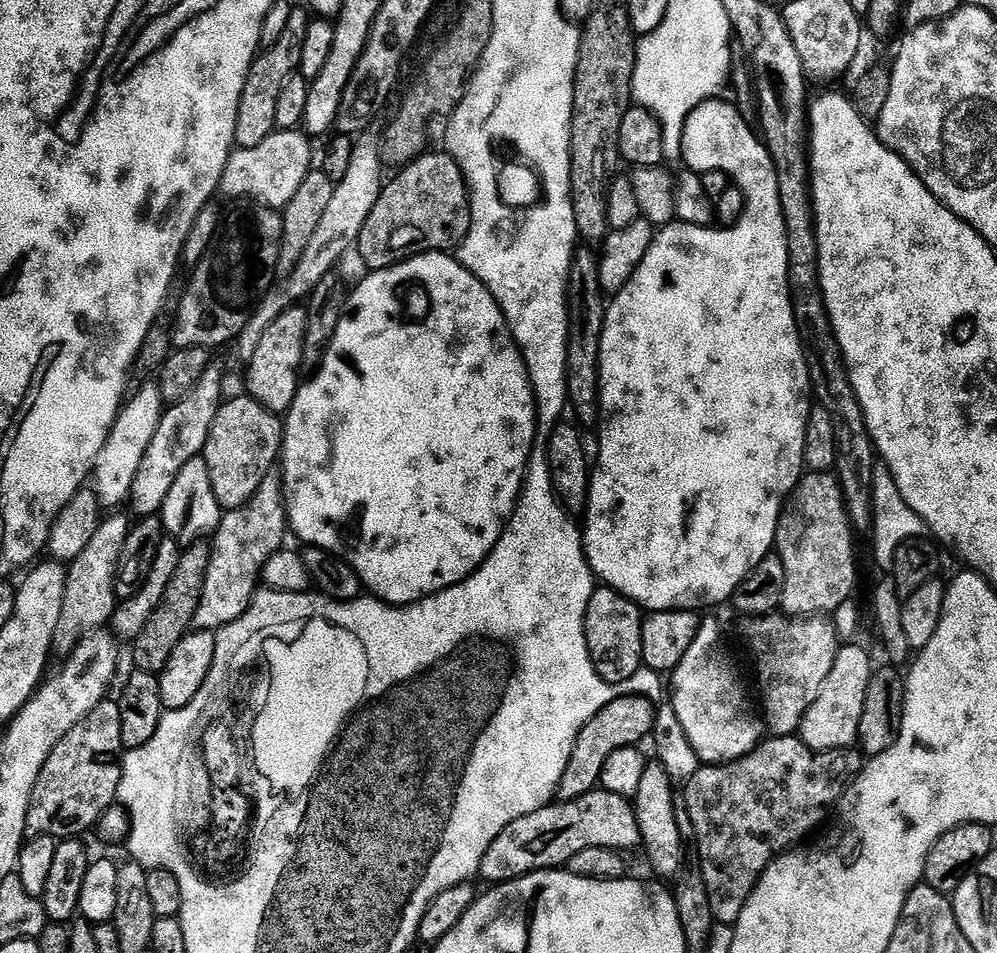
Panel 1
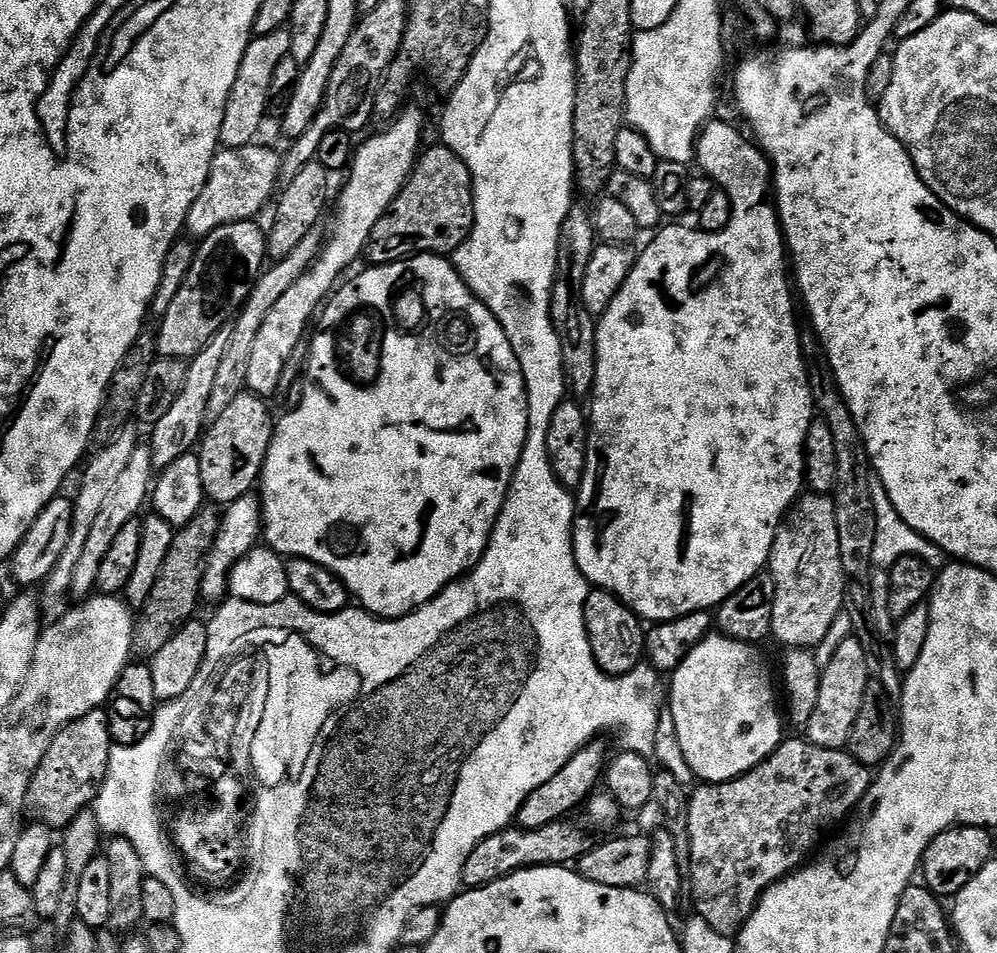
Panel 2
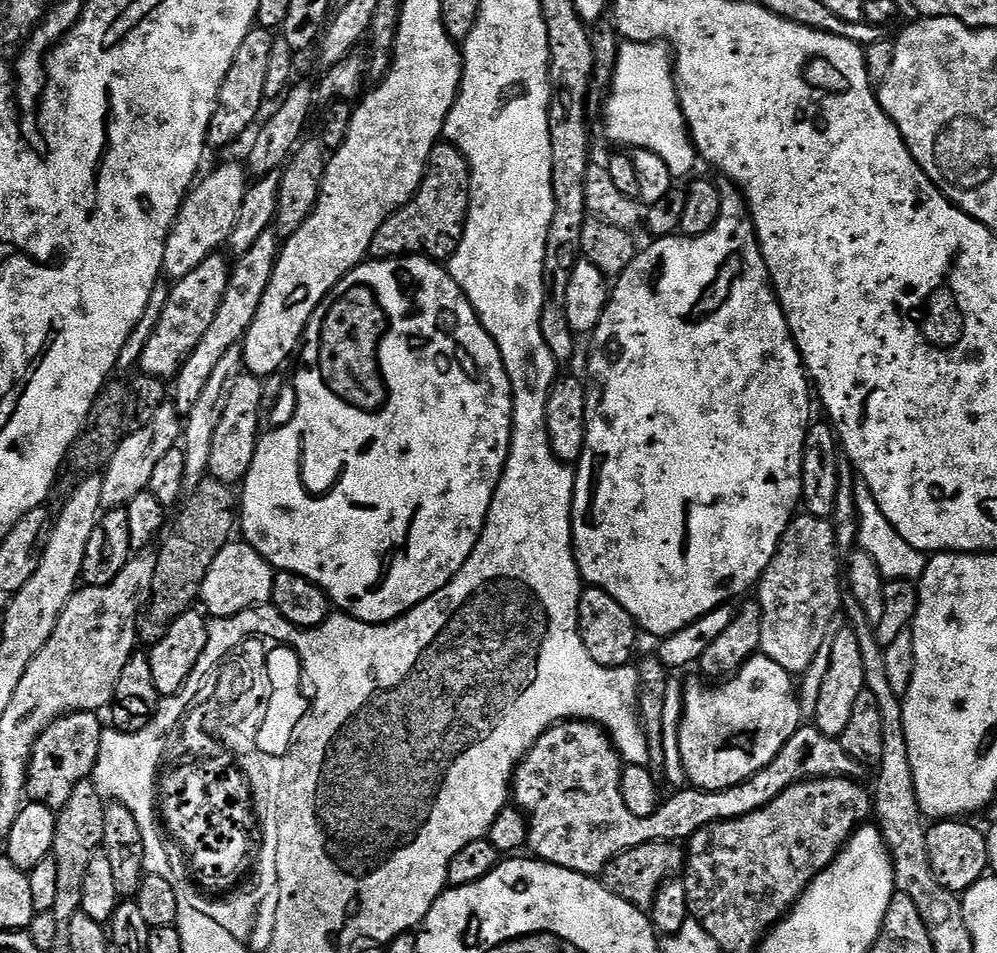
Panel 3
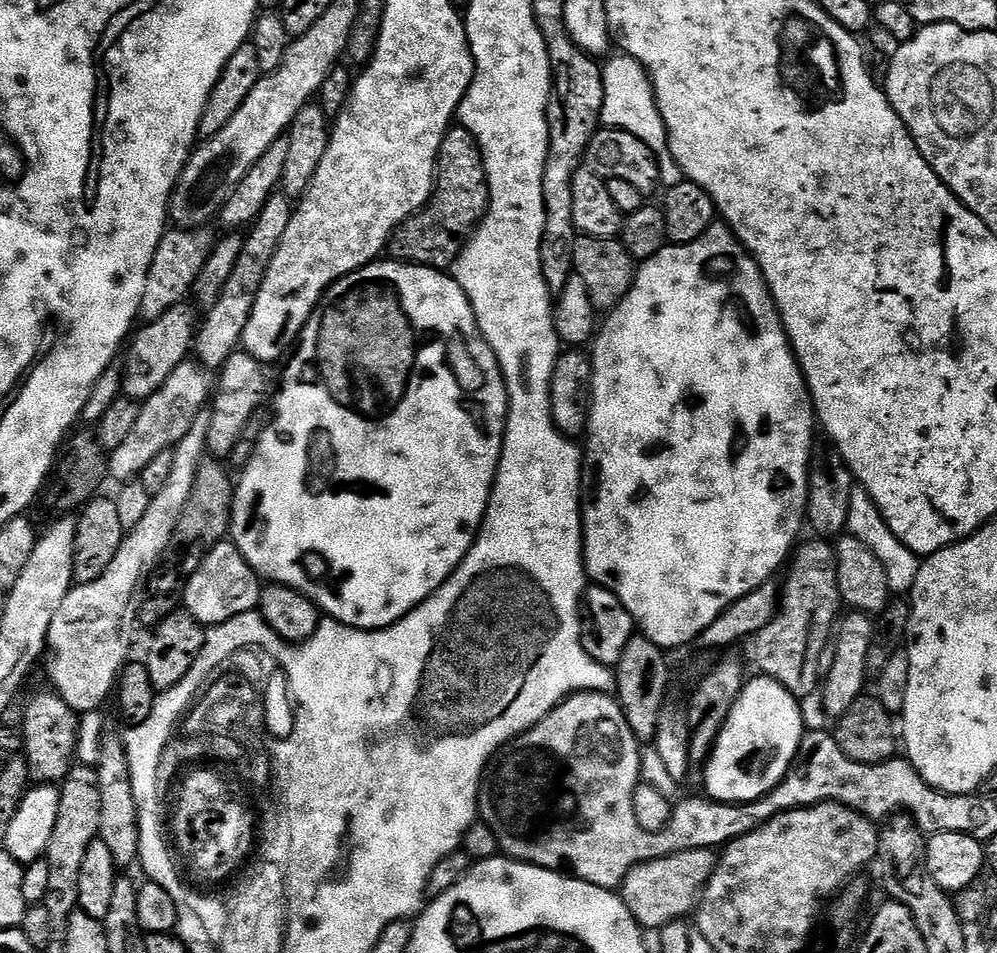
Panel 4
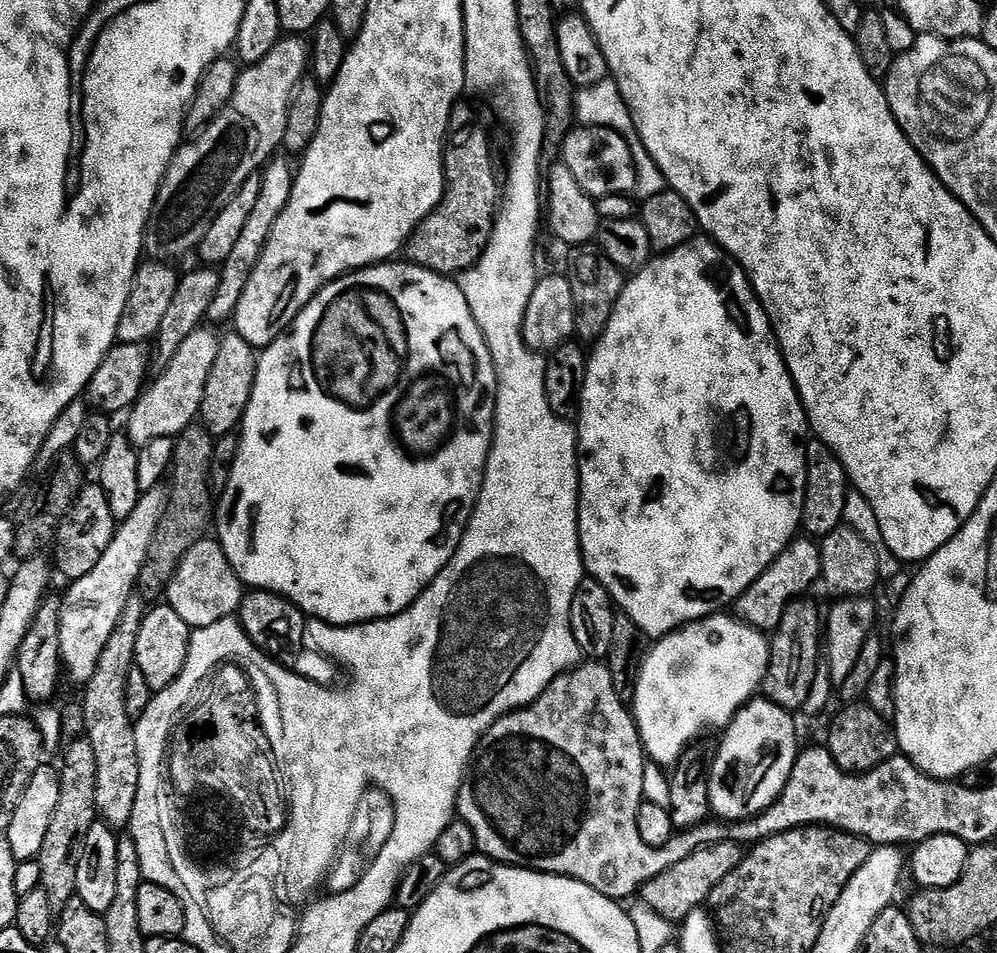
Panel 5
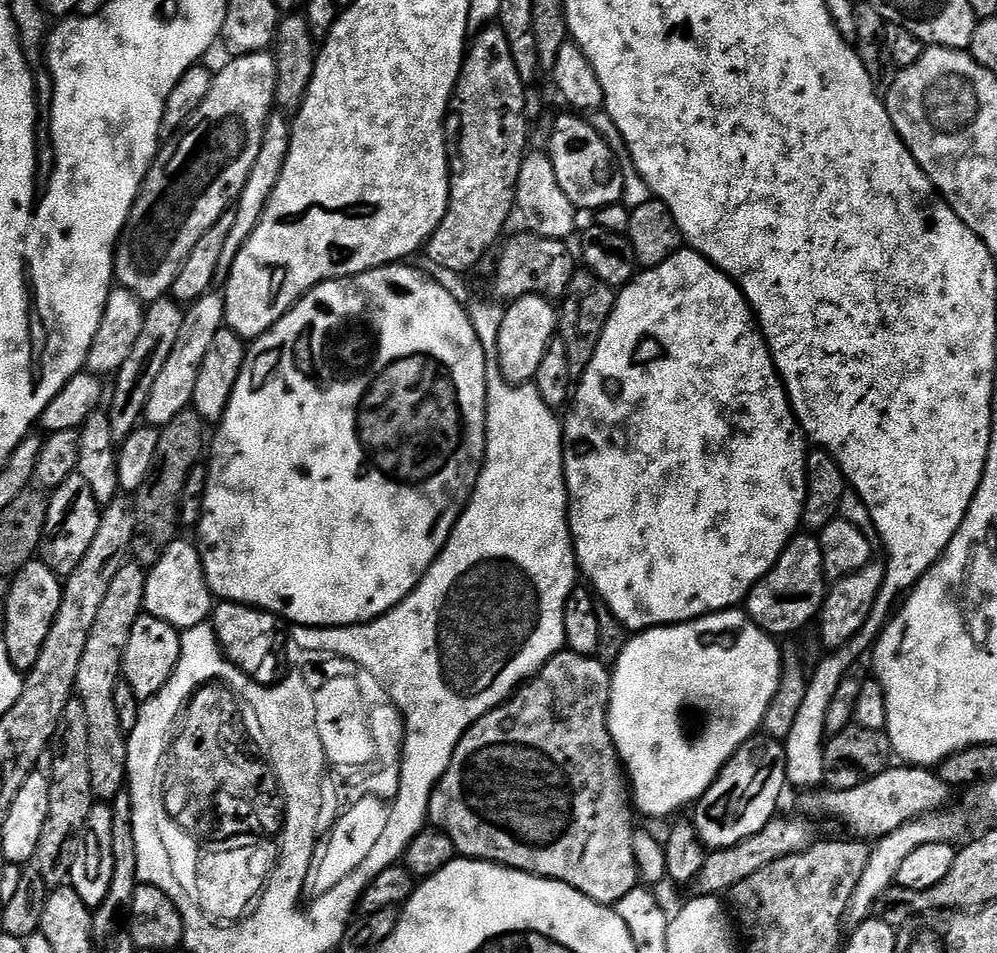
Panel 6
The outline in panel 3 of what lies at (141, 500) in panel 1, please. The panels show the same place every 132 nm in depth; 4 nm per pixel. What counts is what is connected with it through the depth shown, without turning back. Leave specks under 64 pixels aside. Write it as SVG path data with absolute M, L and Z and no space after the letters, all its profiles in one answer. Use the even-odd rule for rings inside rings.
M269 230L246 250L231 265L226 294L222 298L222 306L218 306L218 314L214 314L214 322L210 330L202 337L202 342L194 346L194 350L184 359L180 365L180 371L174 377L176 389L170 392L177 412L186 414L194 410L194 405L202 395L202 389L206 386L206 381L210 379L210 374L216 369L218 361L226 355L226 350L230 346L240 344L244 339L245 332L250 330L250 322L254 322L254 314L258 314L258 306L262 306L262 294L266 294L266 286L270 286L270 278L274 274L276 259L280 256L281 241L275 231Z

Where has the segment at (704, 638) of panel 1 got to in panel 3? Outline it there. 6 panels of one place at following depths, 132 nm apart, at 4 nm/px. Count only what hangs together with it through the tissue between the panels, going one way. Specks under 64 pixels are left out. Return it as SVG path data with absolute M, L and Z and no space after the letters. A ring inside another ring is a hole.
M757 654L751 656L736 675L712 686L716 688L688 684L684 688L684 712L680 722L680 752L687 783L705 792L717 792L743 784L758 770L765 768L802 724L800 700L796 697L792 680L793 673L782 670L782 666L768 656Z

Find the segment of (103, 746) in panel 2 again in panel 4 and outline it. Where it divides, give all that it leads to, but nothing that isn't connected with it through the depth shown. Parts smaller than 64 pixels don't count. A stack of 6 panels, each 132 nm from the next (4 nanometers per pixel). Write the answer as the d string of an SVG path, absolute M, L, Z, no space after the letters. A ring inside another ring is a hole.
M55 691L40 692L24 708L24 757L28 759L29 777L37 785L63 781L77 759L80 721L77 709L72 708Z

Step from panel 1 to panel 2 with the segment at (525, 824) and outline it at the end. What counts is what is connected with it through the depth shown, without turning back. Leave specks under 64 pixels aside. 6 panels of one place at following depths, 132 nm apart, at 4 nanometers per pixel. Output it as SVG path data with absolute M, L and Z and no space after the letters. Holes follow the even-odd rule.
M567 819L554 822L550 826L542 826L538 830L525 832L519 826L509 826L502 832L488 836L474 850L470 850L470 858L466 858L466 866L462 866L462 884L465 889L481 888L494 883L511 872L521 868L546 868L549 866L568 866L579 861L588 851L590 840L584 837L584 832Z

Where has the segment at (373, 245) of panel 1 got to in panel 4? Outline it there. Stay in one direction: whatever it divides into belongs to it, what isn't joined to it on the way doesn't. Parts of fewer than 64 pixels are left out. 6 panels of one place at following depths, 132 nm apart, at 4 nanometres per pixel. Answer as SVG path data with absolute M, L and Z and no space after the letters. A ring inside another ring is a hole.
M449 127L447 134L442 138L440 152L436 156L436 183L432 189L432 197L427 204L415 212L409 220L404 220L392 232L386 249L387 255L393 261L402 264L421 264L424 268L451 269L460 256L464 245L472 239L484 214L488 210L488 179L484 173L484 159L480 156L480 148L476 139L465 128Z

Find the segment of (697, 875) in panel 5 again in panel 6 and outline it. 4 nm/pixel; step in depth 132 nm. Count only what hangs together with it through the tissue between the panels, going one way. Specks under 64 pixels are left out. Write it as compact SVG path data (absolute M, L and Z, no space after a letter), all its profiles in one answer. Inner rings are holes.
M797 814L789 820L772 819L769 824L758 834L738 842L732 848L721 848L709 851L705 866L695 880L694 888L702 896L720 896L721 894L731 893L738 882L746 882L750 874L758 874L762 866L770 866L770 862L778 862L778 858L786 858L790 854L798 854L806 850L811 844L817 843L816 828L811 819Z

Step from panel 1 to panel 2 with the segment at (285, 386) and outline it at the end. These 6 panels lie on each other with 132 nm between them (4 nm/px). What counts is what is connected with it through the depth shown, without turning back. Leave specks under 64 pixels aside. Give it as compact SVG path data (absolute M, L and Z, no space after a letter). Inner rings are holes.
M405 107L398 118L381 127L384 129L377 136L370 137L361 148L359 145L355 149L352 163L346 172L348 181L336 200L336 213L332 216L333 236L329 235L325 239L320 257L312 263L308 272L302 274L302 278L298 278L298 282L294 282L294 286L290 286L290 290L286 290L286 294L278 298L277 304L270 309L270 314L266 314L262 330L258 330L258 338L254 338L254 346L250 350L250 367L246 373L247 391L261 398L276 395L278 378L281 377L294 346L305 340L318 309L337 287L338 281L345 275L343 272L359 256L361 259L365 255L368 239L378 218L382 218L382 214L402 190L422 151L420 127L424 124L424 116L412 107Z

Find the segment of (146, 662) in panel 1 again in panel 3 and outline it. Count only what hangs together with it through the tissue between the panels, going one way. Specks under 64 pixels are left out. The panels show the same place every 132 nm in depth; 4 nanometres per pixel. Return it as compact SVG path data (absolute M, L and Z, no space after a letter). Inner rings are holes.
M205 478L197 488L191 489L180 510L180 517L172 533L170 528L163 537L165 540L160 552L155 553L156 569L152 590L136 622L136 634L141 645L151 646L166 638L166 630L170 630L173 622L190 611L195 605L192 603L200 600L202 582L210 566L214 566L218 550L225 548L233 539L232 528L234 532L238 524L237 493L229 485L211 478Z

